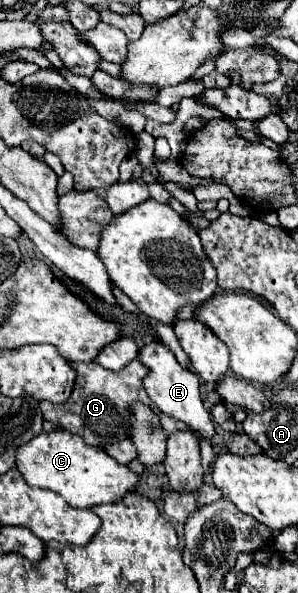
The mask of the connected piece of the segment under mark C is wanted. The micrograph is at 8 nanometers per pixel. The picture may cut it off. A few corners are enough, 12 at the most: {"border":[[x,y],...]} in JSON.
{"border":[[65,429],[17,449],[31,487],[75,509],[117,503],[139,475]]}

